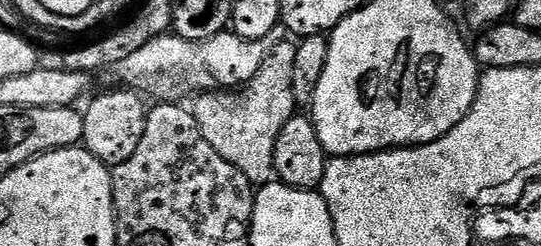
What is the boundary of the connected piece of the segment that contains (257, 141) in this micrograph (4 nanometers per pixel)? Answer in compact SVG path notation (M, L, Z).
M296 42L275 45L275 49L267 52L263 65L259 65L259 73L255 73L255 77L236 92L237 99L228 99L225 93L201 93L191 104L197 128L199 133L203 133L207 145L211 145L223 161L235 165L235 169L239 169L239 173L258 188L277 179L275 141L279 141L283 125L287 125L298 110L295 93L291 93L296 52Z

